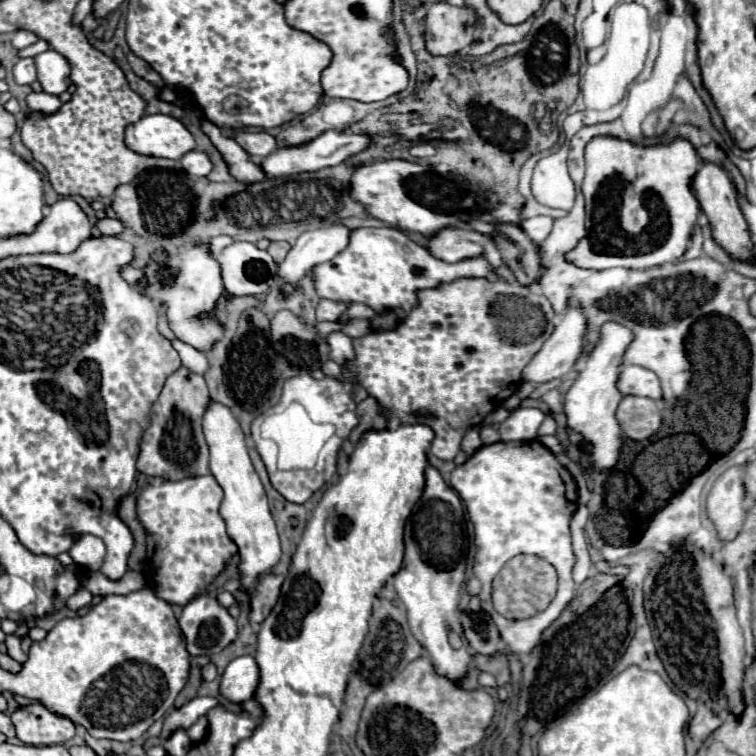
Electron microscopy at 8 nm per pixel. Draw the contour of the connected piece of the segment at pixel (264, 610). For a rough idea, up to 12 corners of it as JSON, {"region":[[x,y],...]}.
{"region":[[265,575],[251,599],[251,623],[263,623],[279,599],[283,575]]}

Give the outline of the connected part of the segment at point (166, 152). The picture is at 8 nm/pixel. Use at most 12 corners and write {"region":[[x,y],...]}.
{"region":[[143,115],[125,131],[141,155],[181,159],[195,149],[171,115]]}

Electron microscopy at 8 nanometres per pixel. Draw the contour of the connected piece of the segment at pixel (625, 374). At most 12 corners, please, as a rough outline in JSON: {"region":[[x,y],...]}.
{"region":[[625,365],[619,375],[623,395],[659,399],[661,385],[653,371]]}

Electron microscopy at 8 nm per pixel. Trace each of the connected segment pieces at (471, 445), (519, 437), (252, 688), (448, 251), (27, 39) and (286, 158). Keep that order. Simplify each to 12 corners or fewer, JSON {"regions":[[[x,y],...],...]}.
{"regions":[[[473,427],[463,437],[461,449],[475,453],[483,441],[479,437],[481,427]],[[519,407],[499,425],[503,441],[537,439],[545,413]],[[253,655],[233,659],[221,677],[221,693],[243,703],[259,685]],[[443,229],[429,253],[447,263],[481,257],[491,235]],[[15,31],[13,47],[29,47],[39,41],[31,31]],[[325,131],[261,161],[267,177],[339,165],[367,149],[367,135]]]}

